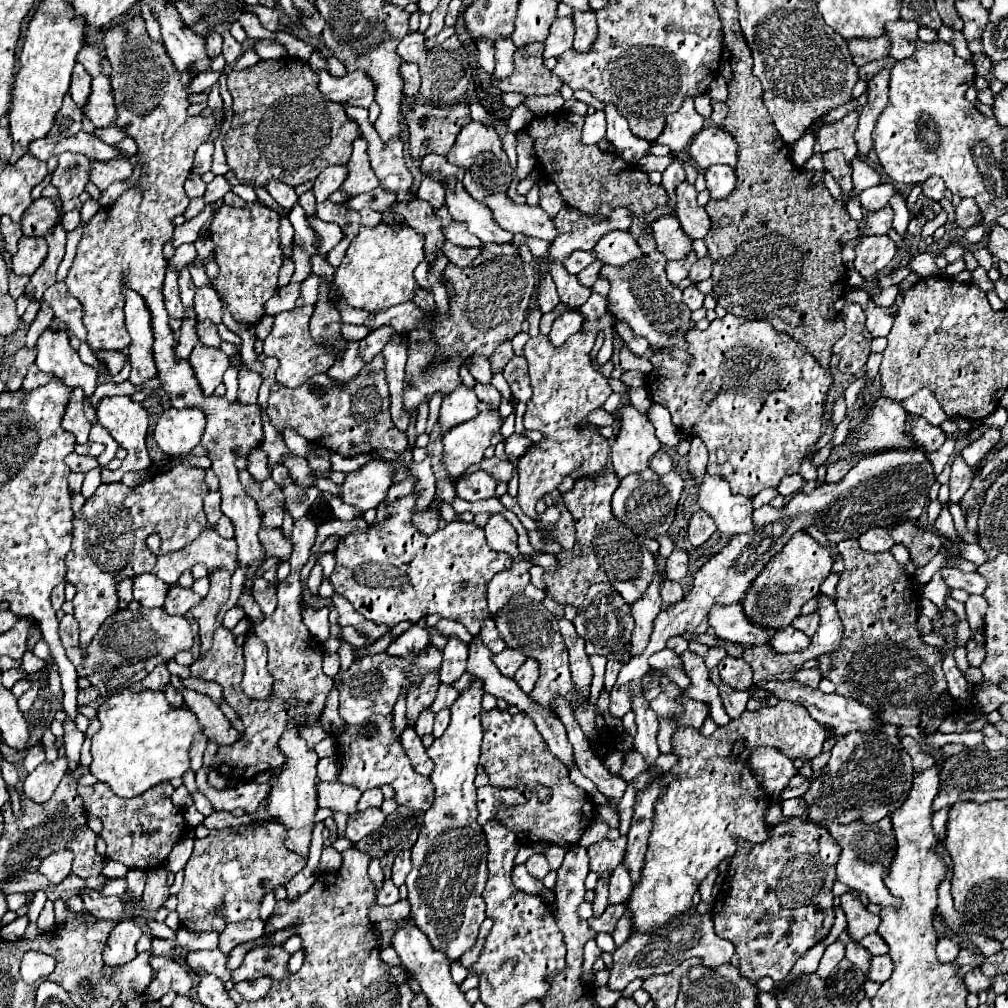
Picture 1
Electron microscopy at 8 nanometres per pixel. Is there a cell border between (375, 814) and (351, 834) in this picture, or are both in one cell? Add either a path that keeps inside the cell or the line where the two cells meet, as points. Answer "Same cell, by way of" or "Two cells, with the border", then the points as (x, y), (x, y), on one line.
Same cell, by way of (350, 830)

